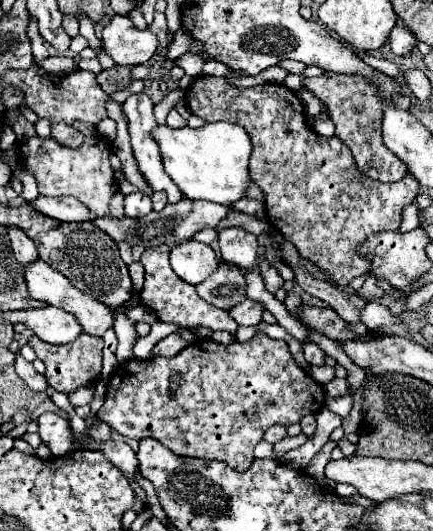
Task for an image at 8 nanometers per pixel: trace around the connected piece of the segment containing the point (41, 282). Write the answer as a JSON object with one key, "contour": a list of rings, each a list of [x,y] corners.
{"contour":[[[42,259],[34,261],[30,267],[26,267],[26,283],[28,283],[28,289],[30,289],[30,295],[32,299],[38,299],[38,301],[44,301],[52,307],[60,307],[64,309],[66,313],[72,313],[76,317],[76,321],[80,323],[82,331],[88,333],[88,335],[96,335],[96,337],[102,337],[106,329],[110,329],[114,325],[114,313],[110,311],[108,305],[92,299],[90,295],[84,295],[82,291],[78,291],[62,273],[58,273],[56,269],[52,269],[48,263],[44,263]]]}

